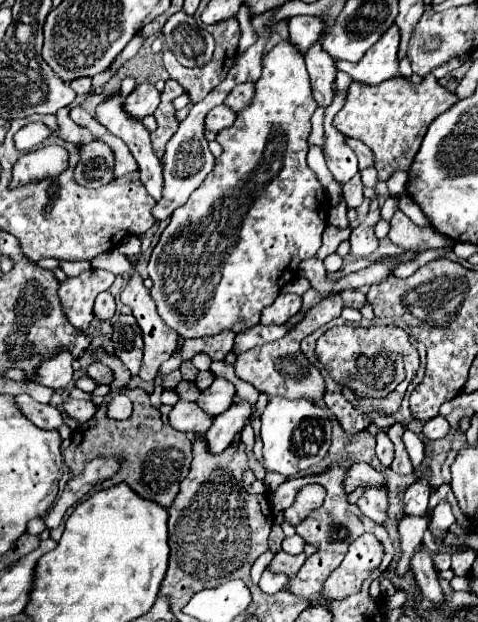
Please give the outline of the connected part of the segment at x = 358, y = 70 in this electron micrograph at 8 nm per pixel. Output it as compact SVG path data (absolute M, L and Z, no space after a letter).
M391 25L385 33L383 39L379 39L367 55L359 63L335 63L337 71L347 73L353 81L363 83L363 85L377 85L383 83L391 77L397 77L397 49L399 49L399 29Z

